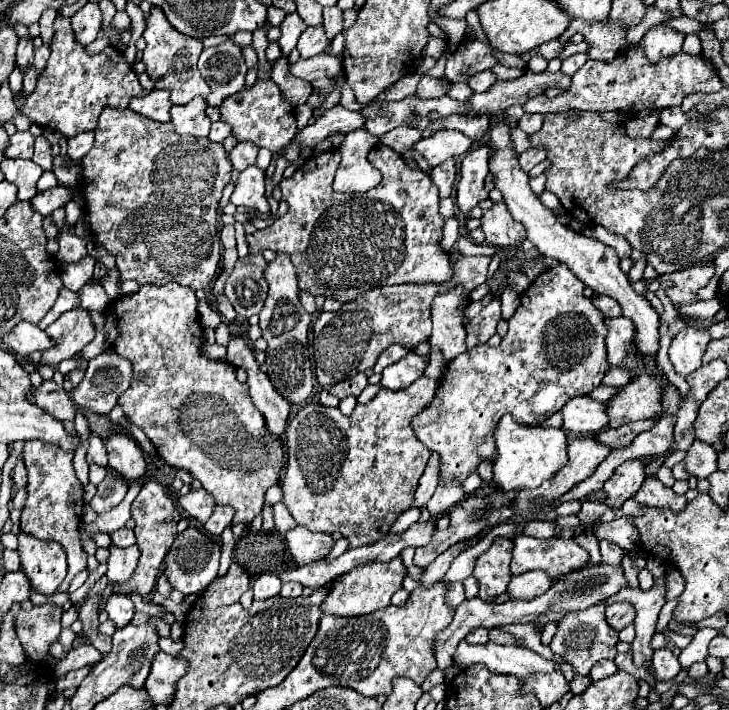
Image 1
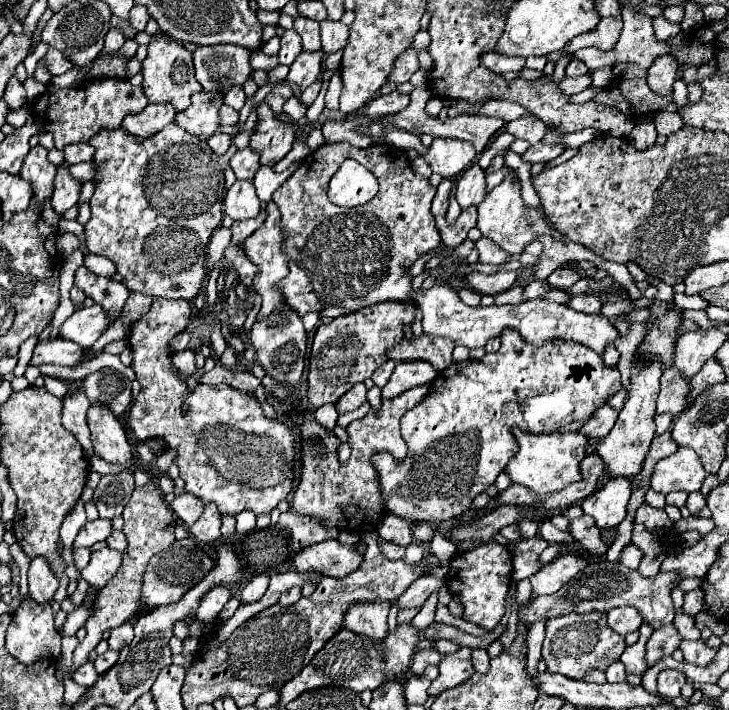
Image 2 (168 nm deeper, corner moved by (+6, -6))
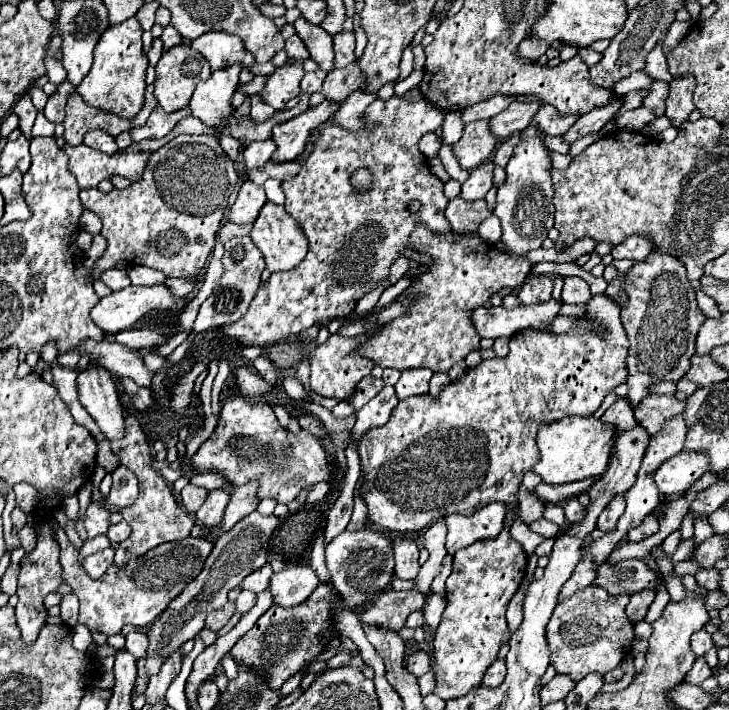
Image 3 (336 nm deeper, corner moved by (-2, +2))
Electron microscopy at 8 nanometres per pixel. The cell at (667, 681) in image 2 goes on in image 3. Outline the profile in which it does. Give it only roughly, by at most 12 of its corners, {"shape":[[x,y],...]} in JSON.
{"shape":[[697,658],[685,674],[687,684],[701,684],[711,676],[711,668]]}

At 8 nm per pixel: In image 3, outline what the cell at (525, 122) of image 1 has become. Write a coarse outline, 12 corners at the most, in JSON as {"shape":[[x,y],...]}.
{"shape":[[541,104],[531,124],[545,134],[561,136],[577,116],[561,116]]}

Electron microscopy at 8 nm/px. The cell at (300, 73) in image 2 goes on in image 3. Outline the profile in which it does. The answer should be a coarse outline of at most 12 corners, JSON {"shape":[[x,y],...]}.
{"shape":[[305,72],[301,90],[309,94],[319,92],[327,72]]}

